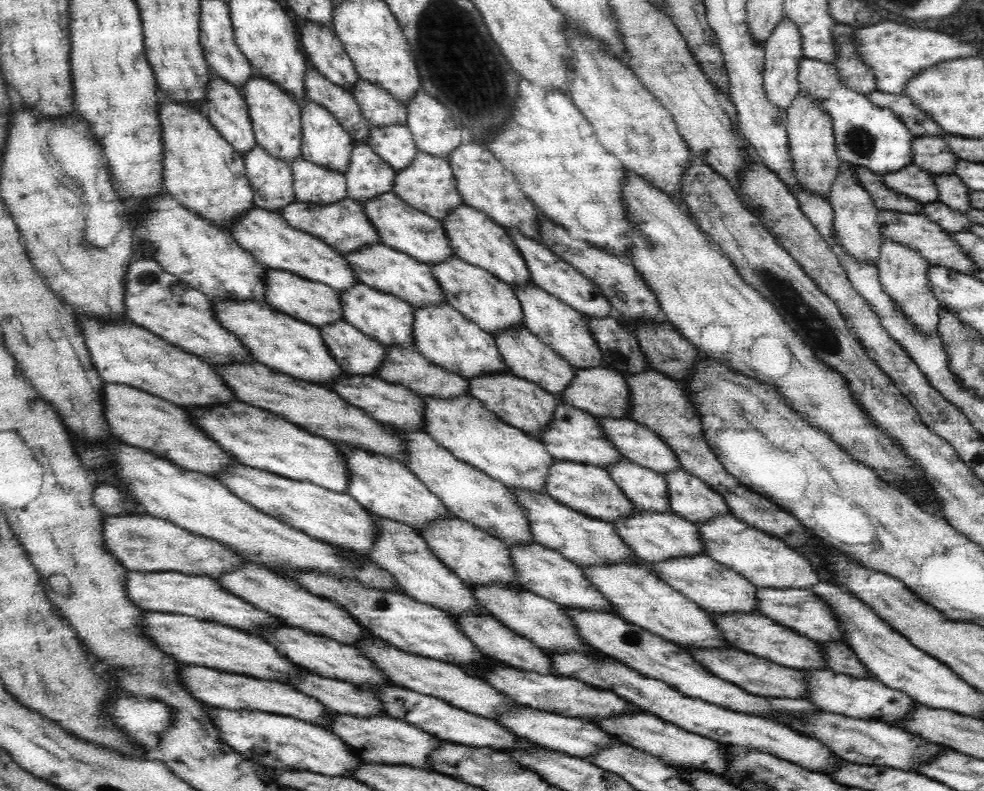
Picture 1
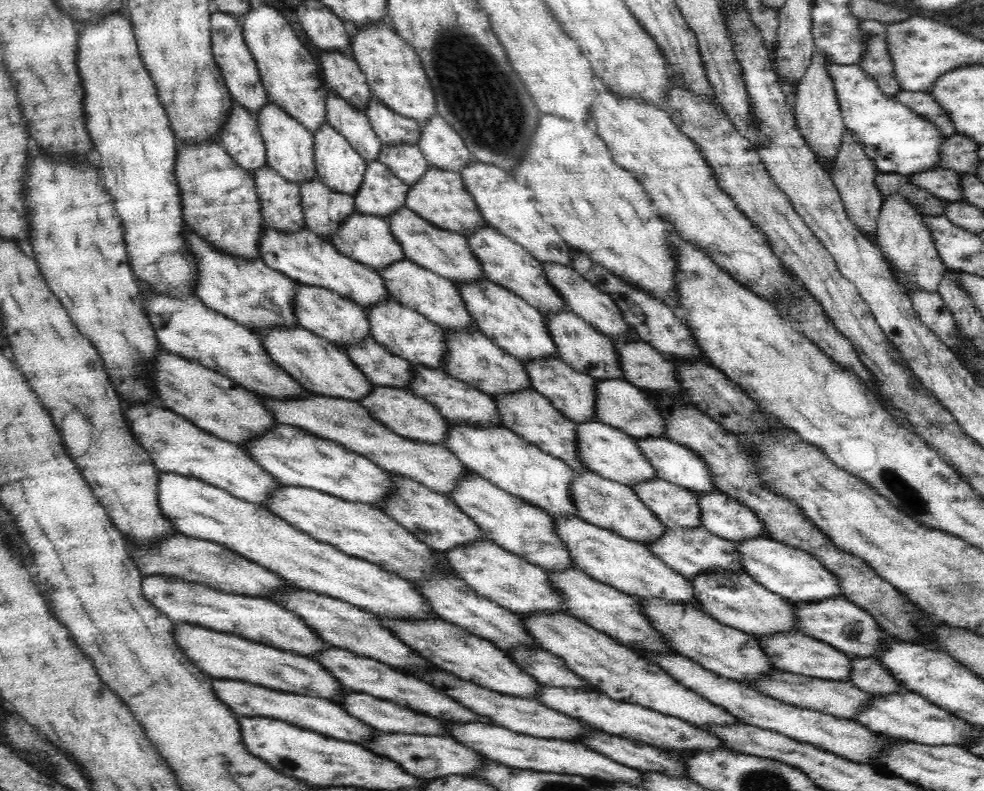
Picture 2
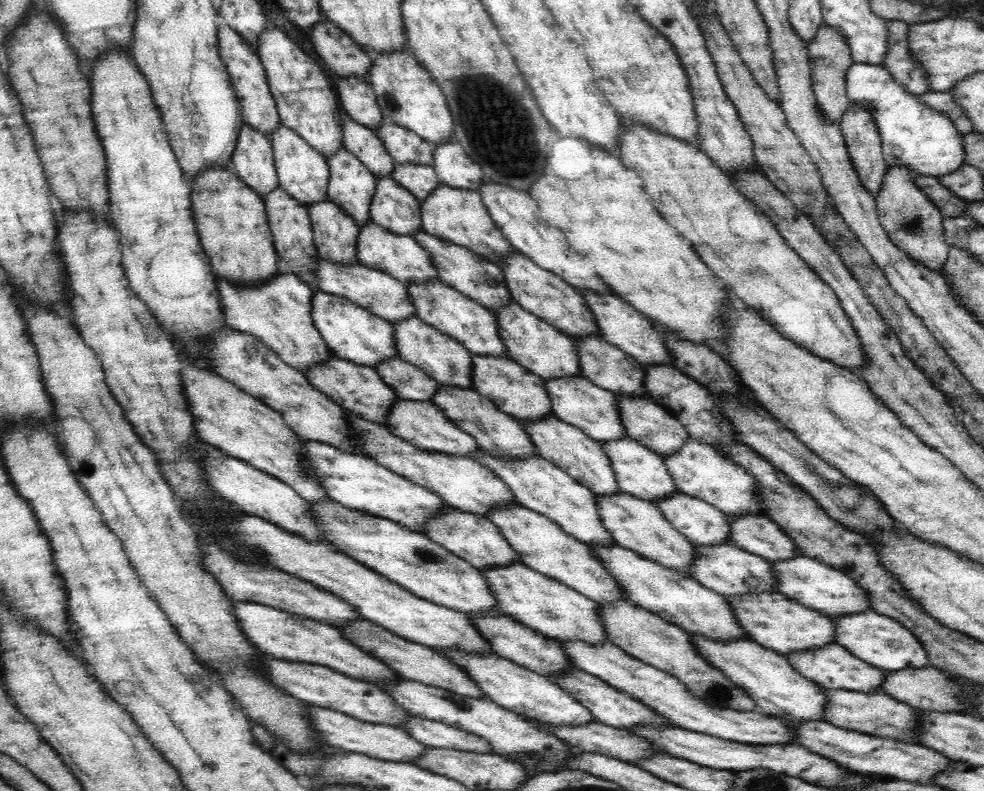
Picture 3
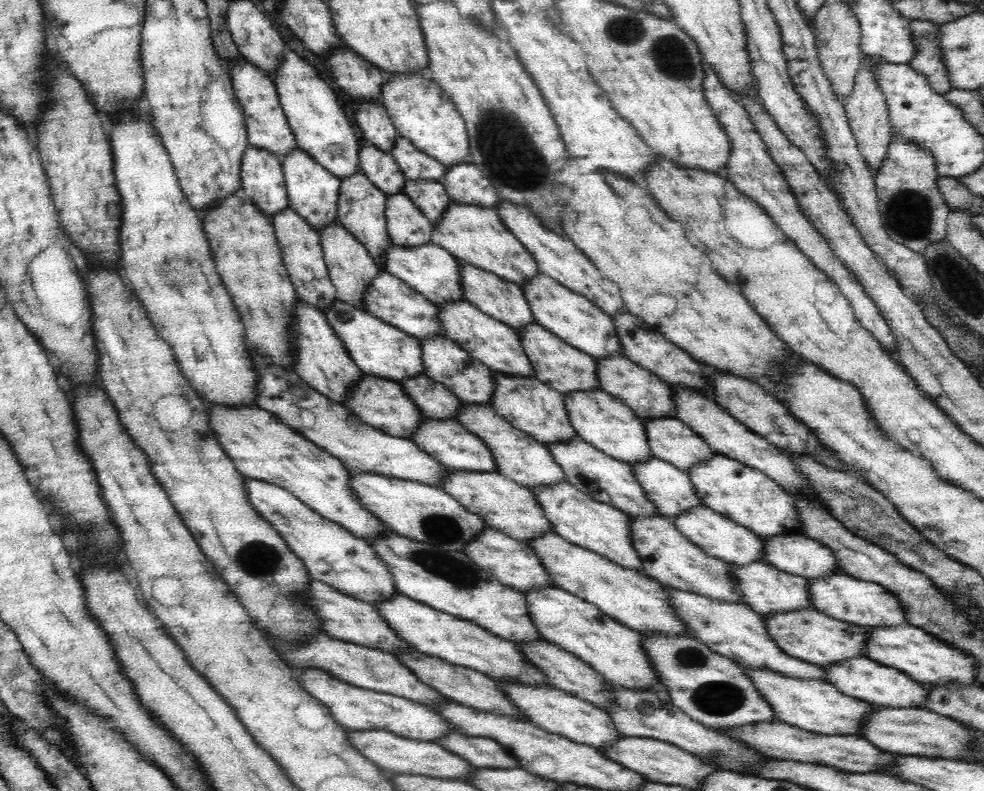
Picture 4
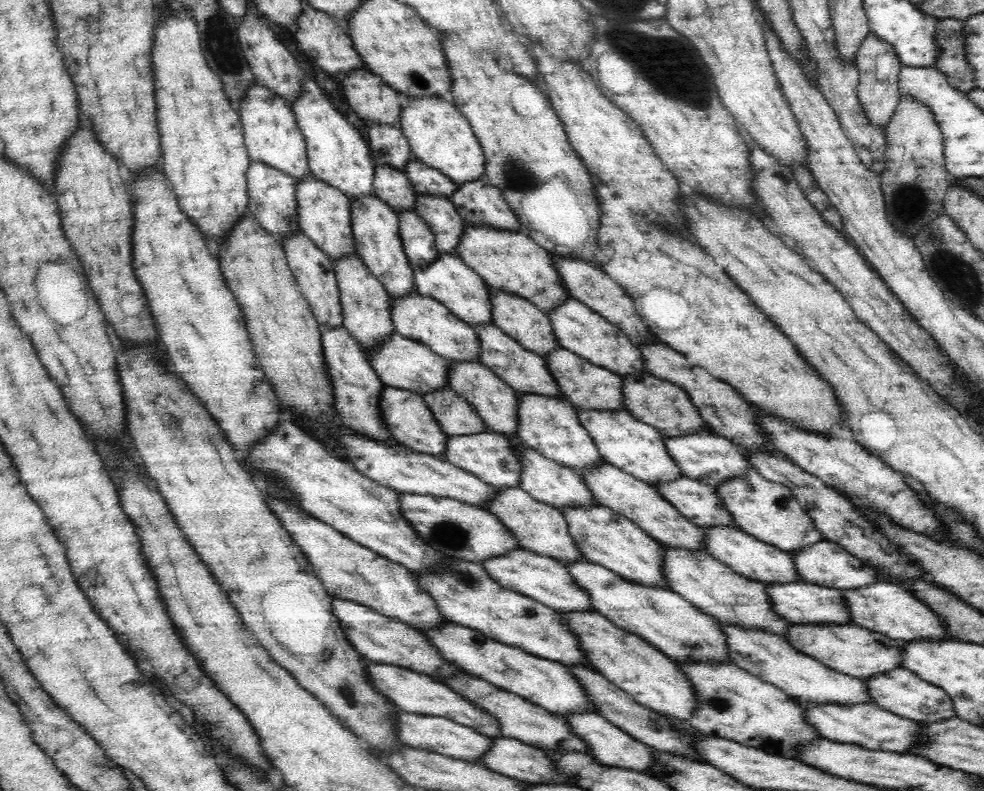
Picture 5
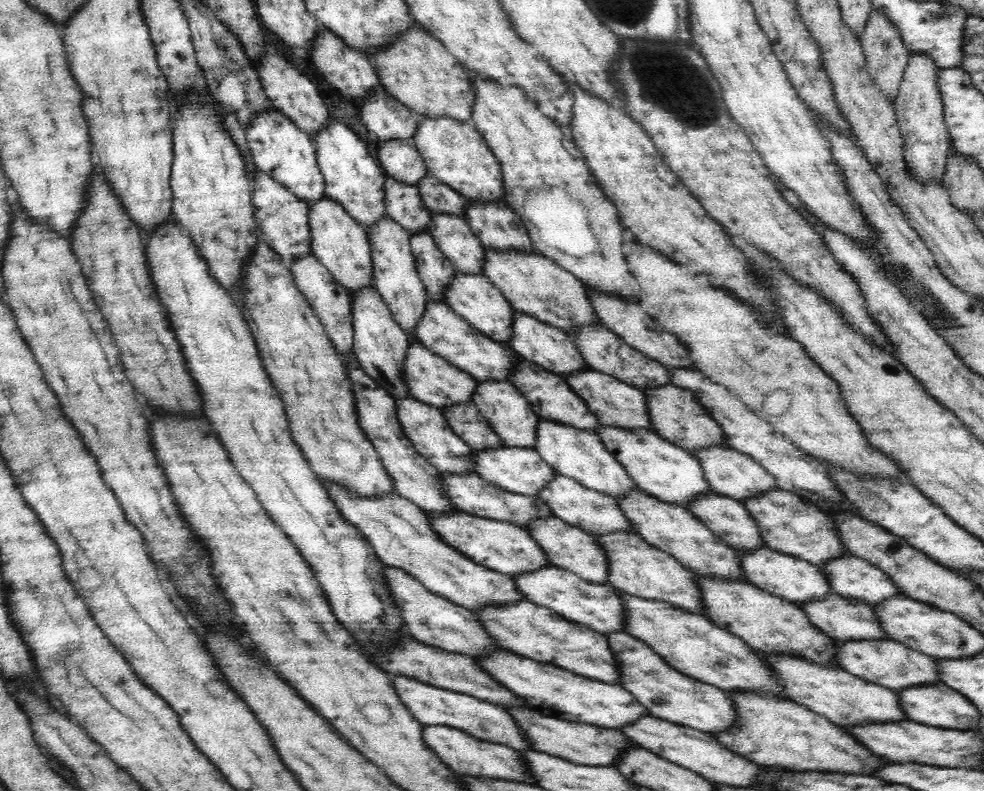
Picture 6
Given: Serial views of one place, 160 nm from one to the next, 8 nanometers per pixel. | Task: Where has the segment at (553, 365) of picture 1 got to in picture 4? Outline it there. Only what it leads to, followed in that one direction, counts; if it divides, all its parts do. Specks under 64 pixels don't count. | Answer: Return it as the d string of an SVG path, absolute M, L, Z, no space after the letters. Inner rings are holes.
M602 389L576 391L563 395L563 397L568 411L568 419L584 442L588 442L617 461L628 463L632 468L634 465L654 457L648 444L644 422L634 415L628 405L616 397L609 395Z

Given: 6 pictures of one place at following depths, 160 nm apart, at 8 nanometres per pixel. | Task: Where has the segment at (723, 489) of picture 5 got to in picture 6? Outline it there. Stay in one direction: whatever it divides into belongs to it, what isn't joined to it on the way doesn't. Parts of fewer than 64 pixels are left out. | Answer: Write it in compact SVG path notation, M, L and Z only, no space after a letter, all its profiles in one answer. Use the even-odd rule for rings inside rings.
M776 486L775 489L766 491L757 499L746 499L742 503L756 521L768 549L798 558L819 569L823 569L832 560L850 556L849 550L843 545L844 541L841 540L842 536L839 536L833 518L822 512L816 504L802 497Z

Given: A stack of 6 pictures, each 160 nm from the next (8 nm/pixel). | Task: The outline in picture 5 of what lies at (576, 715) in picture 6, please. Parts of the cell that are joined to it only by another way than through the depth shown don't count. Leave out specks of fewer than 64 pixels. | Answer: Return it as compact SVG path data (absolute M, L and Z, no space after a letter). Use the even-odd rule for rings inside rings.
M446 623L433 631L426 631L424 635L439 650L442 658L459 666L464 672L521 696L555 715L568 718L574 713L598 713L580 681L561 662L538 658L518 647L494 641L480 631L455 623Z

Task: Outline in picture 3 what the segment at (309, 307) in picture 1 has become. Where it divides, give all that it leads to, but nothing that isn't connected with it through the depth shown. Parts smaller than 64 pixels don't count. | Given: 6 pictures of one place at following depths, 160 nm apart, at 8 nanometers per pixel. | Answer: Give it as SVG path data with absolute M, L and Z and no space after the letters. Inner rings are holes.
M324 292L313 294L312 319L328 349L337 358L373 369L388 360L400 360L394 324L359 308L352 301Z

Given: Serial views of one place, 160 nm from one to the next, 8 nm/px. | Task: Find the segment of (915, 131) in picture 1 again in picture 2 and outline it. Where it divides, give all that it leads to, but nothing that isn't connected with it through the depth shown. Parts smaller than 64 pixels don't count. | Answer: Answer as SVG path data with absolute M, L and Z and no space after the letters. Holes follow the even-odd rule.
M900 91L892 97L922 118L930 120L944 136L949 137L957 133L954 130L954 124L948 118L949 114L942 110L940 104L929 92Z

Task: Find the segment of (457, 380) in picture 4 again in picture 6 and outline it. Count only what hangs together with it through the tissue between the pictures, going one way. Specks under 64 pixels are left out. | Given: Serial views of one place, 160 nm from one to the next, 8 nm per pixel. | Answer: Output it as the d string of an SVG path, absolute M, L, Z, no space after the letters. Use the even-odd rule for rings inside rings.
M480 382L472 395L473 403L478 407L480 415L488 421L496 434L509 447L535 449L540 418L531 407L528 399L512 383L506 382Z

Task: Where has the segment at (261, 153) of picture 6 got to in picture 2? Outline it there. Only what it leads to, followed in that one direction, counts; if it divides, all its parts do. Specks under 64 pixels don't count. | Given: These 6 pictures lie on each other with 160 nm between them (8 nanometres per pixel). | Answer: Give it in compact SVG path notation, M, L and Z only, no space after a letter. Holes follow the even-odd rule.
M220 11L211 14L210 24L211 47L215 61L222 76L224 76L226 88L234 103L242 105L248 113L256 116L263 109L263 106L270 103L270 100L264 85L262 85L256 61L244 40L243 26L232 15Z

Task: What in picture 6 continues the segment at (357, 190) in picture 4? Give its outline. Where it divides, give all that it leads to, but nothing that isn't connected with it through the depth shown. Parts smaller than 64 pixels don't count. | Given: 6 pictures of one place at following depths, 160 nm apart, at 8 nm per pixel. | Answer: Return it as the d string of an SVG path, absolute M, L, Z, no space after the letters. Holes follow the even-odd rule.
M388 216L381 218L366 231L372 251L375 290L390 310L397 326L410 338L411 345L420 344L418 338L415 338L415 330L426 314L429 299L411 253L410 233Z

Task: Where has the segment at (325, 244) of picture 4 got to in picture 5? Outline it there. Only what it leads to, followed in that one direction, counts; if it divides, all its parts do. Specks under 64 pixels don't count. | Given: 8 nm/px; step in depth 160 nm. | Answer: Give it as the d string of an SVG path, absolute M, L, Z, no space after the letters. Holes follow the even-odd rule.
M358 254L338 259L334 263L334 268L336 281L340 288L340 303L344 316L343 326L361 347L369 362L378 347L382 346L390 335L396 333L394 323L392 323L391 299L385 292L383 284L368 271Z

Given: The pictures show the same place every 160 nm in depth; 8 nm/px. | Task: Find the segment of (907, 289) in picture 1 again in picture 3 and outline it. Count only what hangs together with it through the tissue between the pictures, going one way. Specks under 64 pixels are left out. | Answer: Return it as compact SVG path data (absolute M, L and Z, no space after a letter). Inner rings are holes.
M903 164L888 166L882 186L875 197L880 222L889 239L915 262L936 271L947 260L949 245L945 239L943 214L932 201L915 185L915 172Z

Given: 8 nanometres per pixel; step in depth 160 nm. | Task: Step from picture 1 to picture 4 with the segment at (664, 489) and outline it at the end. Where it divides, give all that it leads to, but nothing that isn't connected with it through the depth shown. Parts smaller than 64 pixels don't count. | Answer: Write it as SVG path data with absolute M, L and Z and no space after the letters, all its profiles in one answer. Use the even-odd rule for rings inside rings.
M706 506L696 507L677 516L674 525L692 544L699 546L706 554L721 559L730 566L750 566L754 562L767 563L763 539L746 527L736 524Z

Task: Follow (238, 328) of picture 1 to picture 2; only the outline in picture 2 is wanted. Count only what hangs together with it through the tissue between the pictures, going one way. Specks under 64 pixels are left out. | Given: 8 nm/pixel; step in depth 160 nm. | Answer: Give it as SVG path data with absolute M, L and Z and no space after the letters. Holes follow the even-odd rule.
M272 328L259 334L270 359L310 393L362 402L374 388L352 359L325 338L302 328Z

